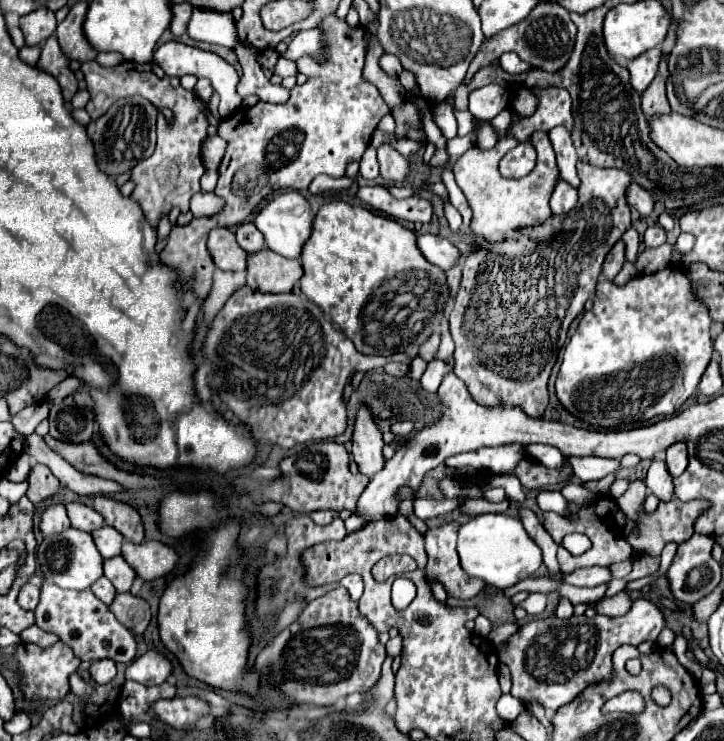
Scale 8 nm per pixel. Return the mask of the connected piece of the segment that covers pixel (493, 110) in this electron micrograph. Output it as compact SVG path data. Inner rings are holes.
M490 83L470 93L470 113L482 121L490 121L508 102L508 91L499 84Z

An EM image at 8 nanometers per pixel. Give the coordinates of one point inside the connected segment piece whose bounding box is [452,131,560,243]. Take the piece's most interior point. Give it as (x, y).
(499, 205)

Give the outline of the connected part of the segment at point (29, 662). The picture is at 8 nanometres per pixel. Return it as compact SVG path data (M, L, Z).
M58 641L52 647L38 647L38 645L28 645L28 643L20 643L16 647L16 659L18 659L18 667L22 671L22 691L26 695L26 699L60 699L68 693L70 685L68 685L68 677L78 669L80 659L70 651L68 645L64 645L62 641Z

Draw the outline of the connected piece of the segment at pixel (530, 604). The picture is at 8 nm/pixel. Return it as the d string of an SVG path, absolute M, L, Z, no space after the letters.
M530 593L522 603L518 603L516 607L522 607L526 609L530 615L538 615L544 611L546 607L546 595L540 595L540 593Z

